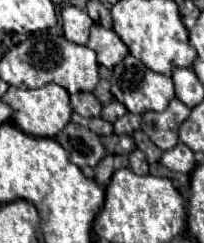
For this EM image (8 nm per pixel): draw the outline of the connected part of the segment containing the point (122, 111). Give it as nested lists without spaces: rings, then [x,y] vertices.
[[[113,100],[111,104],[103,106],[103,114],[101,114],[101,118],[107,120],[107,122],[115,122],[117,118],[121,118],[121,116],[125,116],[125,114],[127,114],[127,108],[125,108],[121,102]]]

